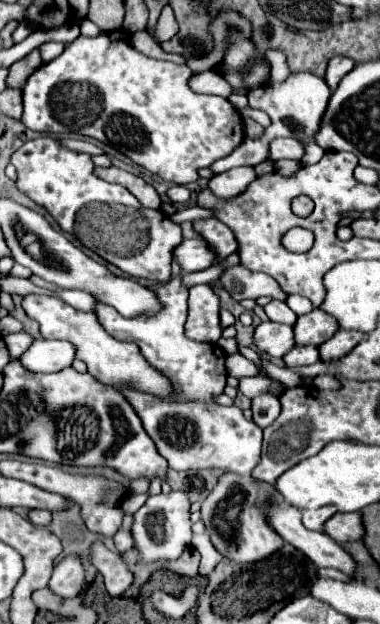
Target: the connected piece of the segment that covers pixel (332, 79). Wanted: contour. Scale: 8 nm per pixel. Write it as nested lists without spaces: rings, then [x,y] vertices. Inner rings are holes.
[[[334,56],[328,64],[328,70],[326,70],[326,84],[330,86],[330,90],[336,90],[336,86],[340,84],[340,80],[354,68],[354,62],[346,56]]]

